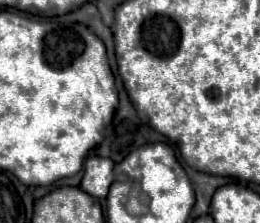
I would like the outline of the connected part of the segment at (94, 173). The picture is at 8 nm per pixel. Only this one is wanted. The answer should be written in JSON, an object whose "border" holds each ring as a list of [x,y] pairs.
{"border":[[[92,155],[84,163],[84,177],[80,183],[80,189],[90,193],[96,199],[104,199],[108,195],[108,189],[114,181],[114,163],[112,159]]]}

